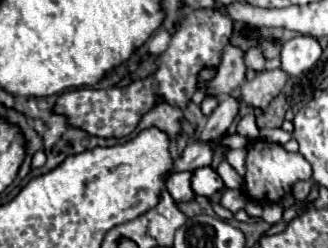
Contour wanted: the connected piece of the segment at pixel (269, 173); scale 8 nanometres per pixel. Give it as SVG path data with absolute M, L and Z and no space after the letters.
M256 139L252 145L248 145L248 157L246 157L246 175L244 175L244 191L252 201L258 203L278 203L286 195L292 193L294 183L310 179L312 167L304 159L302 153L290 153L282 145L276 145L266 139Z

